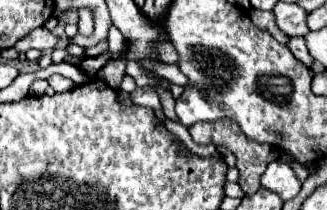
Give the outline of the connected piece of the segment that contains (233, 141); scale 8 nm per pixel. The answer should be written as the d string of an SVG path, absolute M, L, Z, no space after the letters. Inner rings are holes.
M223 118L223 120L215 120L215 122L199 122L199 124L193 124L189 128L189 134L193 136L193 140L197 144L215 144L215 146L227 146L235 156L237 156L237 168L239 168L239 186L243 188L245 194L253 194L259 190L261 182L261 174L265 172L267 164L275 158L279 158L279 152L277 148L269 146L269 144L259 144L259 142L251 142L239 128L239 124L235 120L229 120L229 118Z

